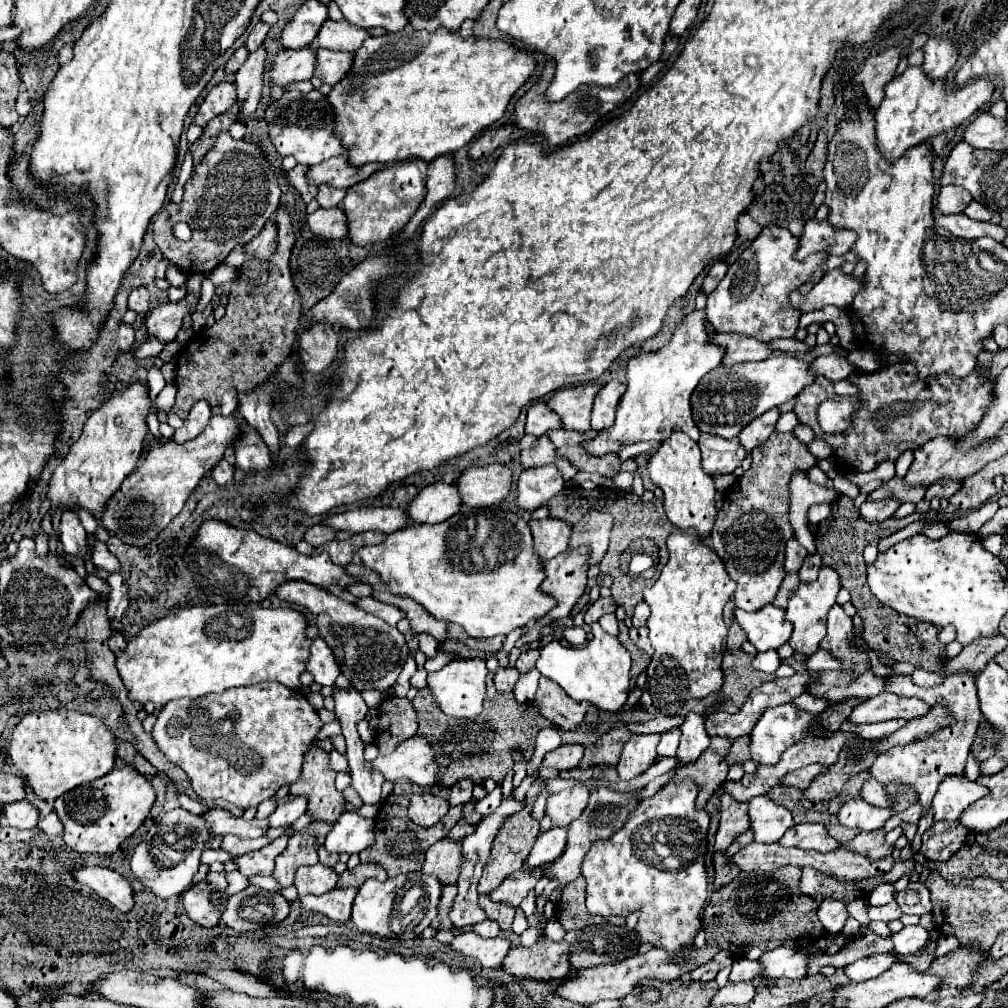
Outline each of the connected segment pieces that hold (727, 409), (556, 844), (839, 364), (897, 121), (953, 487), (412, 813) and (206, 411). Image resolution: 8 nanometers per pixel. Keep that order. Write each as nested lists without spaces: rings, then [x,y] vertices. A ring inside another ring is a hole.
[[[777,355],[755,363],[735,365],[731,369],[721,365],[707,373],[707,377],[695,387],[695,393],[691,395],[693,421],[703,433],[733,439],[749,421],[797,397],[803,387],[813,383],[813,379],[815,375],[809,373],[809,363],[791,355]]]
[[[551,827],[543,833],[539,833],[531,853],[527,855],[527,865],[531,867],[539,867],[547,861],[555,861],[563,849],[565,849],[565,843],[567,843],[567,833],[565,829],[559,829],[559,827]]]
[[[831,353],[831,355],[823,355],[823,357],[817,357],[813,363],[811,363],[811,373],[815,375],[823,375],[831,381],[839,381],[839,379],[847,379],[851,375],[855,367],[851,367],[847,363],[847,359]]]
[[[907,67],[907,71],[895,77],[887,89],[885,97],[875,111],[875,145],[889,163],[897,161],[907,149],[931,143],[939,133],[951,131],[965,123],[975,111],[979,111],[993,95],[993,85],[987,79],[977,79],[963,89],[947,89],[943,81],[931,81],[923,75],[921,67]]]
[[[943,479],[943,481],[937,481],[935,485],[931,485],[925,493],[925,501],[931,501],[933,497],[939,497],[939,499],[949,499],[957,489],[961,487],[961,481],[951,481],[951,479]]]
[[[413,793],[409,805],[409,819],[421,827],[431,827],[439,823],[449,811],[449,803],[441,795],[431,793]]]
[[[197,401],[191,411],[189,411],[189,417],[183,421],[183,427],[175,431],[173,435],[173,441],[175,443],[185,443],[189,439],[195,439],[205,427],[207,427],[207,421],[211,417],[211,407],[207,401]]]

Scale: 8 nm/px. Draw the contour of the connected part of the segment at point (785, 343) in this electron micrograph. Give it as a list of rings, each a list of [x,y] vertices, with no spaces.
[[[773,339],[769,341],[769,345],[773,349],[787,351],[787,353],[807,353],[809,351],[809,347],[803,341],[795,341],[795,339]]]

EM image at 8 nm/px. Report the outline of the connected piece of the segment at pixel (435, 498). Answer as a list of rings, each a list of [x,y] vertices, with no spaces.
[[[439,481],[419,489],[417,497],[407,505],[405,513],[413,523],[441,523],[459,513],[459,507],[461,501],[455,485]]]

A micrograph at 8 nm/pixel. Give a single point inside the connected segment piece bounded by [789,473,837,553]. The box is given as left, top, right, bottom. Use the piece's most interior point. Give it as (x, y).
(804, 493)

